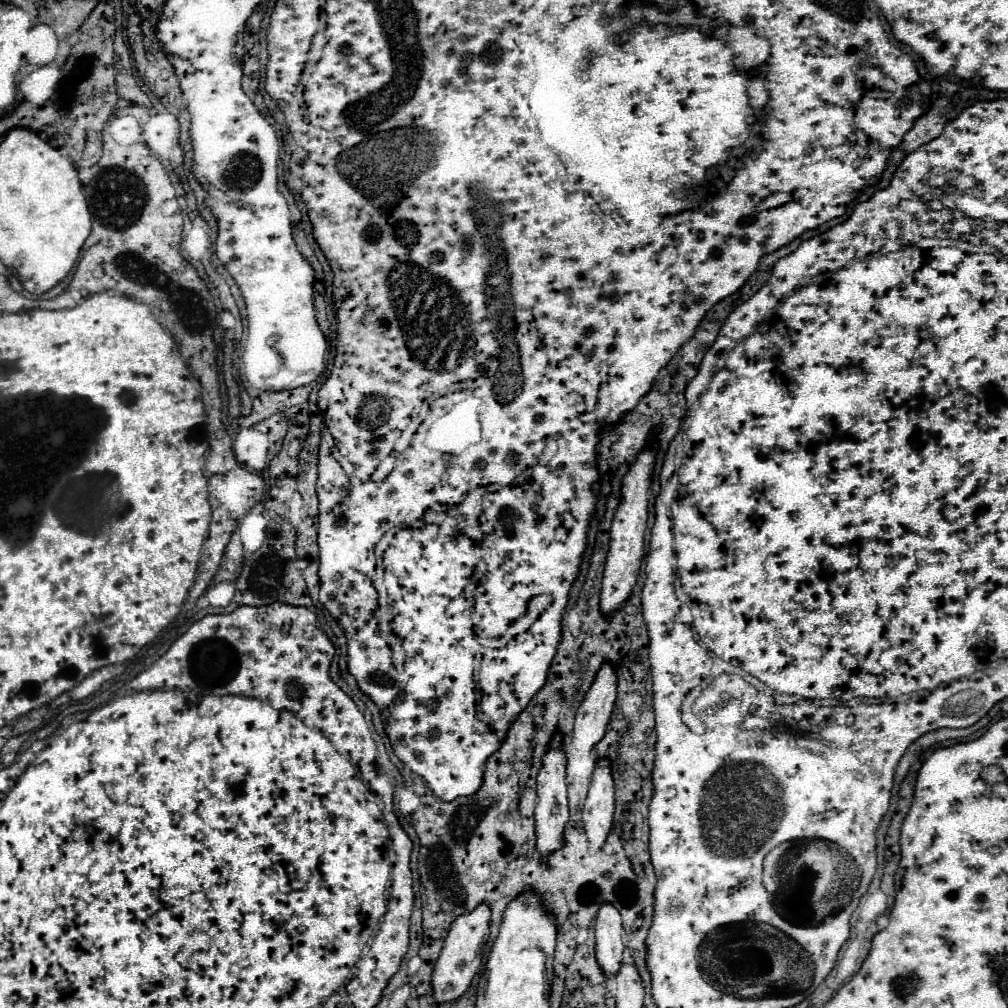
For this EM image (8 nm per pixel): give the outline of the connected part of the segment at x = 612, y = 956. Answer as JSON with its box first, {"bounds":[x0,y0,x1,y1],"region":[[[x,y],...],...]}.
{"bounds":[596,904,622,978],"region":[[[602,904],[596,918],[596,960],[606,978],[618,974],[622,966],[622,918],[612,904]]]}

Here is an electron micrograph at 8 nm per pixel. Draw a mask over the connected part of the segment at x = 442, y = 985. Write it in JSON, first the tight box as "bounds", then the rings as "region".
{"bounds":[432,904,490,1004],"region":[[[480,904],[476,910],[462,914],[454,920],[454,924],[444,940],[444,948],[440,952],[440,958],[436,960],[434,972],[432,972],[432,990],[434,990],[436,1004],[444,1004],[444,1002],[452,1002],[452,1000],[460,998],[468,990],[468,986],[472,984],[472,978],[480,970],[484,944],[486,944],[488,934],[490,934],[488,922],[490,922],[490,908],[486,904]]]}

